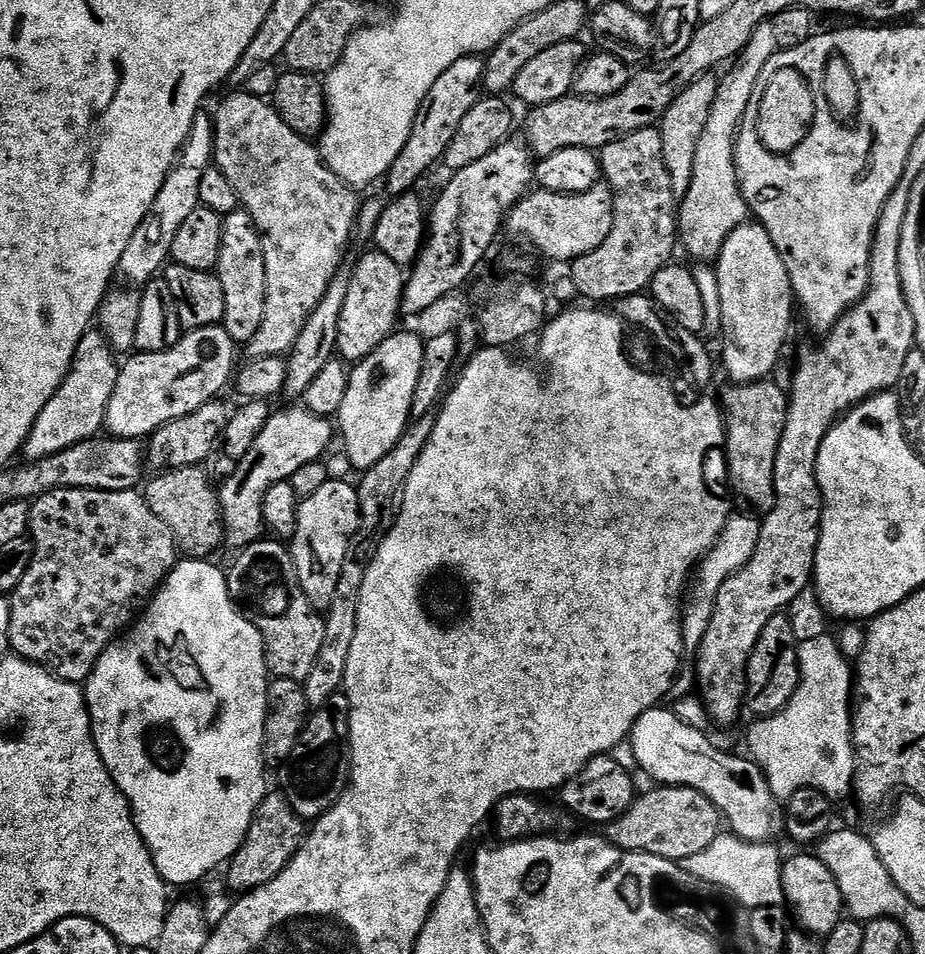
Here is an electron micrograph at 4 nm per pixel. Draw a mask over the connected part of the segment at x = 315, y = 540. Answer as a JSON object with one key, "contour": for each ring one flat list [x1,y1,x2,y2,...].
{"contour":[[330,478,314,494,303,497,296,510,296,526,291,533,290,551,292,571,314,606,326,606,334,598,338,574,346,558,346,546,358,530,360,521,360,493,355,483]]}

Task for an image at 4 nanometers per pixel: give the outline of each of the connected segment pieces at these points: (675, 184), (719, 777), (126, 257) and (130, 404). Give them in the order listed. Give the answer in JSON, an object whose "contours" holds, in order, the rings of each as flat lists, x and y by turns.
{"contours":[[[715,75,700,76,690,86,686,86,670,102,670,110,659,122,662,138,662,158,666,162,666,174,670,174,670,190,677,198,683,198,690,190,690,182,694,174,694,158,698,154,698,142,706,130,706,122,710,122,710,110,714,106,718,80]],[[657,706,646,710,634,722,630,745,632,744,632,756,636,764,646,775,660,786,670,788,693,788,698,794,706,794,710,802,719,810,723,823,730,827,731,835,739,840,746,840,750,844,762,844,771,841,776,832,776,807,778,801,773,796,770,786,766,782,763,770,756,765,756,761,744,756,731,756,720,748,712,745,712,740,701,729,688,725,682,718,676,716,671,707]],[[204,110,197,112,190,134,180,147,180,155,168,172,166,182,162,182,158,198,154,198,154,206,150,206,142,222,138,222,138,230,130,234,130,242,126,242,126,250,122,250,118,276,128,283,125,285,144,286,148,281,157,279,158,273,169,263,174,234,178,234,178,226,182,226,182,222,186,222,186,218,190,218,190,214,194,214,194,210,200,204,200,182,214,164,212,116,206,112]],[[223,326,215,328,193,328,185,331,180,340,174,346,170,346,164,352,137,351,129,355,125,364,119,365,116,381,114,382,114,394,110,394,110,402,106,406,104,423,107,431,118,440,139,441,140,436,151,437,162,426,174,422,178,418,186,418,186,414,194,414,198,406,206,406,210,401,217,399,224,387,229,387,234,369,237,367,236,352,238,346,226,334]]]}

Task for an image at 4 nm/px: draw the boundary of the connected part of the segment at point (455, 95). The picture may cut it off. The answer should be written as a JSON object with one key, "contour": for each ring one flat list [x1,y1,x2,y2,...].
{"contour":[[463,56,430,86,430,94,422,102,418,114,412,123,410,138,406,146,402,146,402,154,394,158,394,166,390,166,387,176,382,181,382,187,389,193,389,197,403,196,417,186,416,183,431,170,435,164,439,165,444,159,450,142,454,142,454,134,458,134,458,126,462,118,474,110,474,106,482,98,482,85,485,78,484,60,478,56]]}

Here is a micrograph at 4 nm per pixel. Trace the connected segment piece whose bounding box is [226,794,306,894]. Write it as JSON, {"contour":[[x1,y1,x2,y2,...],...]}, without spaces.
{"contour":[[282,794,275,795,265,795,264,801,258,806,258,810,250,822,250,830,246,834,242,846,238,846,238,850,226,865,229,884,227,887,233,893,243,894,254,888,266,886,266,882,274,882,274,878,278,878,278,874,282,874,282,870,286,870,286,866,294,859,296,852,304,842,305,821,294,814,294,810]]}

